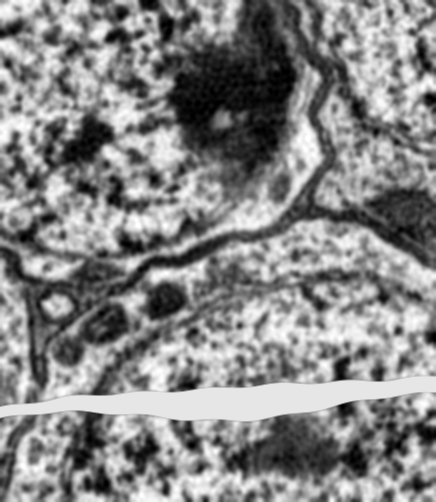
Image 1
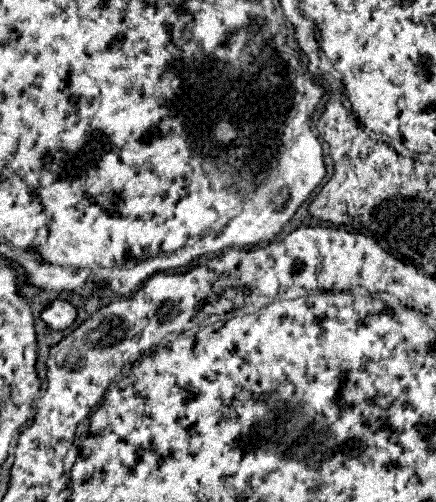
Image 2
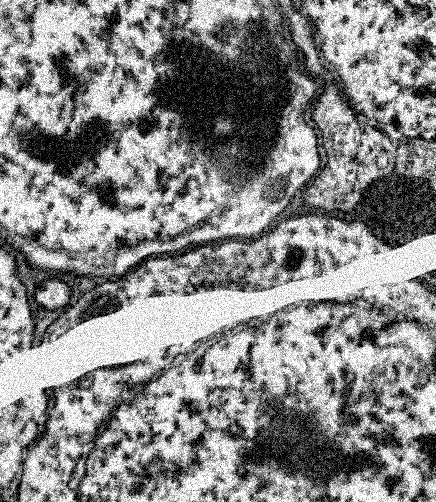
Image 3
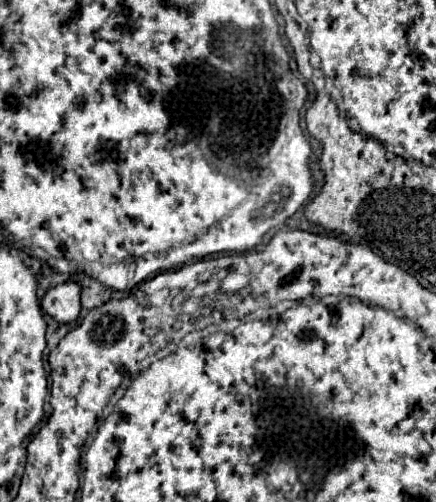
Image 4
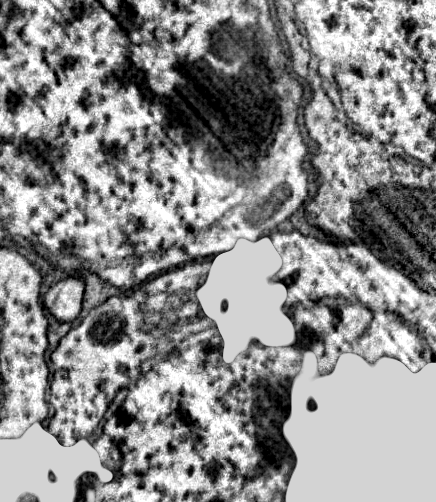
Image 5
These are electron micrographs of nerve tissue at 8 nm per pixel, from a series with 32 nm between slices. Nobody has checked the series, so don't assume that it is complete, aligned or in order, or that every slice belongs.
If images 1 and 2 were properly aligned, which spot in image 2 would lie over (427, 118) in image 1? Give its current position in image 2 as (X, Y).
(429, 128)

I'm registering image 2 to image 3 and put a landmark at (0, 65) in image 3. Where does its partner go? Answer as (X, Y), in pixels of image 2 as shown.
(5, 81)

